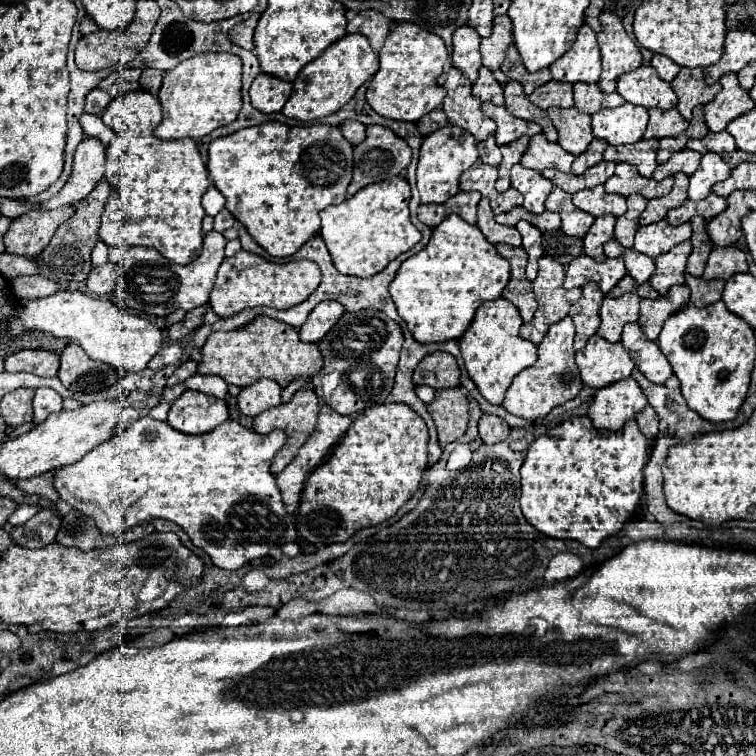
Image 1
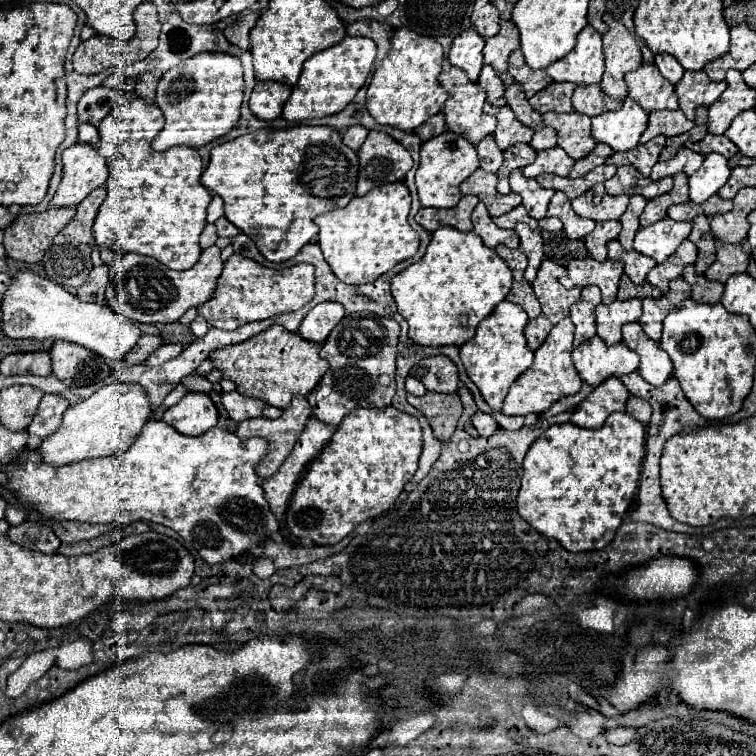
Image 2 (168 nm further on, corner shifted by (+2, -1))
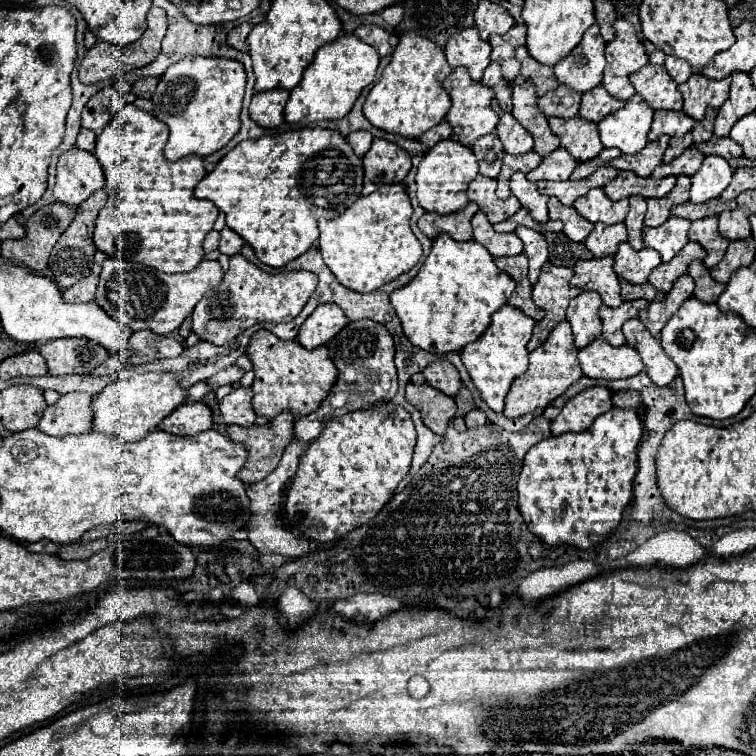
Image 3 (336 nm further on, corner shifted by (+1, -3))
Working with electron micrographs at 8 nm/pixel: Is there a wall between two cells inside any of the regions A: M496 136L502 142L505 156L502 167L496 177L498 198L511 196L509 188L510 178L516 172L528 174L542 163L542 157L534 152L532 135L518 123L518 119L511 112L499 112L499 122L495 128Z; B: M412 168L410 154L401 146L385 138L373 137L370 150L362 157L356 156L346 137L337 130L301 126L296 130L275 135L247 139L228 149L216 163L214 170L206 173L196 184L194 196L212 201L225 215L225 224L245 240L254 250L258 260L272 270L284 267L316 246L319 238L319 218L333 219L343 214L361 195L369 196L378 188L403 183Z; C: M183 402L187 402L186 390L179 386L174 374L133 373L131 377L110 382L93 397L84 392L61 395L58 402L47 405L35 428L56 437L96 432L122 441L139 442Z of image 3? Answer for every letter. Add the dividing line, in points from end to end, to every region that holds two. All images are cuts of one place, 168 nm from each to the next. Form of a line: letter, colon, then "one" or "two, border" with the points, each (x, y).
A: two, border (532, 150), (521, 154), (505, 153)
B: two, border (361, 157), (363, 170), (361, 194)
C: two, border (92, 397), (90, 401), (91, 428), (89, 431)

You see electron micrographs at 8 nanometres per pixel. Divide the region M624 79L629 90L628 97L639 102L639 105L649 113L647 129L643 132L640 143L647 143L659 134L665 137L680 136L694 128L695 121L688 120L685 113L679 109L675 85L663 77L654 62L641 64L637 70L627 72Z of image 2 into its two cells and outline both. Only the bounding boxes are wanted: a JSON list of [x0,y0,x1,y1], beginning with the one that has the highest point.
[[624,62,679,112],[640,108,695,143]]

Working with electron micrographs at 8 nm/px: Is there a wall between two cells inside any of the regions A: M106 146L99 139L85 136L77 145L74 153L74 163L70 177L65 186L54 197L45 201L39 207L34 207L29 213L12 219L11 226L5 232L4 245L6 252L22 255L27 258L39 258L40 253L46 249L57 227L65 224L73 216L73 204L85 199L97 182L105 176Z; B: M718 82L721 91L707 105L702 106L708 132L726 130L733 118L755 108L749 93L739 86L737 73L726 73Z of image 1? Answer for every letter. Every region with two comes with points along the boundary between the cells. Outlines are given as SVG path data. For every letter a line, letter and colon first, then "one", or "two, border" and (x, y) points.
A: two, border (72, 206), (70, 204), (62, 204), (49, 209), (39, 207)
B: one

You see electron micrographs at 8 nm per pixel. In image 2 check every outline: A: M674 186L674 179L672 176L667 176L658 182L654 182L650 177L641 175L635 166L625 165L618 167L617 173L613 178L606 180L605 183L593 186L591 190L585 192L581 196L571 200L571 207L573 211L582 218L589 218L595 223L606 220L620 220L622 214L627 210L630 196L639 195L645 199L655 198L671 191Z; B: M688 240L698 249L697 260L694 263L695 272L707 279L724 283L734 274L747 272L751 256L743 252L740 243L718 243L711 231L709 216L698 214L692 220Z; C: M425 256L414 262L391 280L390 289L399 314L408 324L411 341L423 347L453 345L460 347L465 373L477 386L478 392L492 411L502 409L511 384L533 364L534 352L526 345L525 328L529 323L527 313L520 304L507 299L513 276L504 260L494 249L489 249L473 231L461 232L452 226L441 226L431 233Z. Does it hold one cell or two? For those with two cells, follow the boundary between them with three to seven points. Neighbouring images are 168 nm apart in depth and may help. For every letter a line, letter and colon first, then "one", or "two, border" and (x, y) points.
A: two, border (604, 183), (603, 186), (608, 193), (612, 195), (626, 194), (629, 196)
B: two, border (720, 243), (714, 260), (706, 268), (704, 274)
C: two, border (505, 300), (503, 299), (478, 325), (472, 336), (459, 346)

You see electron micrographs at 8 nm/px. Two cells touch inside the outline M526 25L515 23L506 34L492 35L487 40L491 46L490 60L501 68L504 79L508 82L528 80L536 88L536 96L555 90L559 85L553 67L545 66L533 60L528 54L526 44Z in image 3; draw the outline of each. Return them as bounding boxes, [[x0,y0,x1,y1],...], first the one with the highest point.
[[487,23,526,82],[515,46,559,98]]

